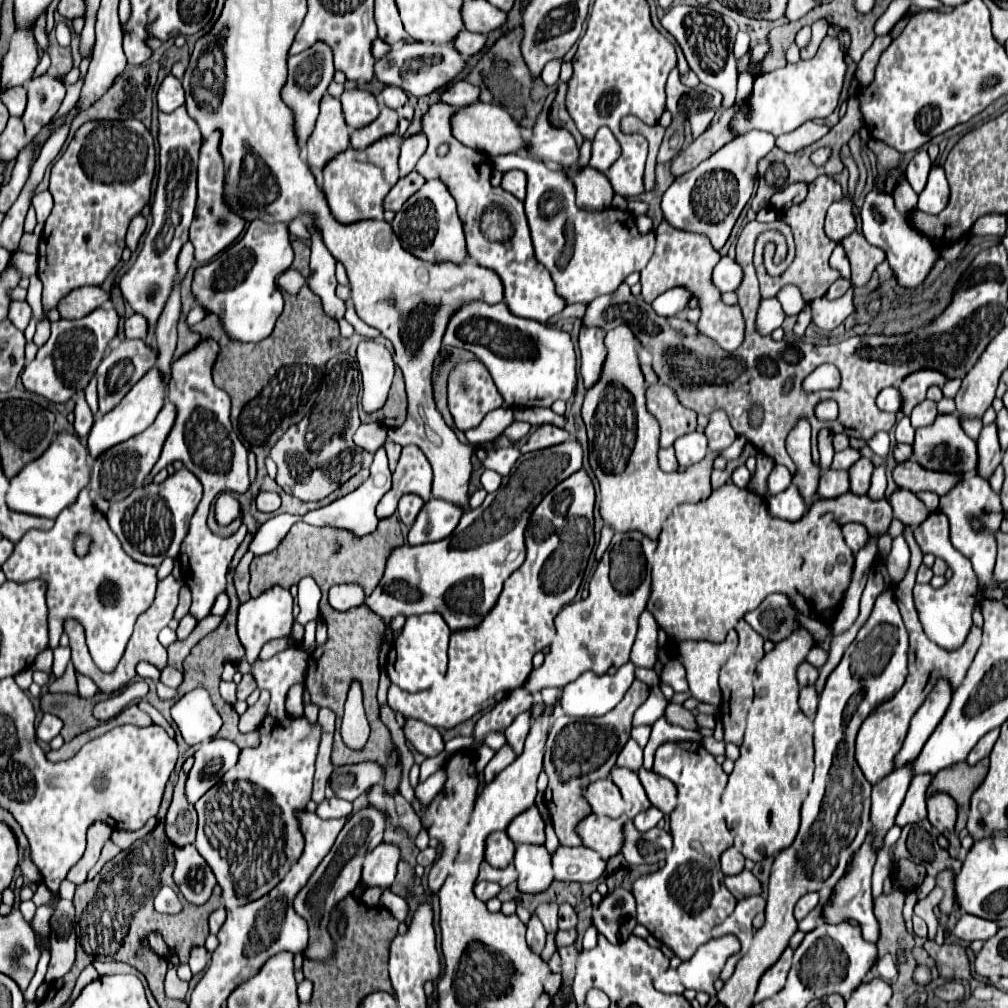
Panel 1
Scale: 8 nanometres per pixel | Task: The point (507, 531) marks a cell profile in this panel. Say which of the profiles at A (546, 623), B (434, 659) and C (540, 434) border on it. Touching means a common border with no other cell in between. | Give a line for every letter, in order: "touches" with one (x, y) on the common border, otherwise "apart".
A: touches (529, 521)
B: touches (436, 613)
C: touches (546, 446)

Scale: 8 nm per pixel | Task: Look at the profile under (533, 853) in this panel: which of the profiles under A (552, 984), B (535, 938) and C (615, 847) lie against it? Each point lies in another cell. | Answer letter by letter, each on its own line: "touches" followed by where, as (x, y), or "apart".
A: apart
B: apart
C: apart

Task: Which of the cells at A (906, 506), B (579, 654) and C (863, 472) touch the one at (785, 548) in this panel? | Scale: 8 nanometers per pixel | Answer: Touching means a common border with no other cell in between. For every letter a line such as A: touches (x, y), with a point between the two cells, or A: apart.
A: touches (891, 507)
B: touches (649, 595)
C: touches (858, 494)

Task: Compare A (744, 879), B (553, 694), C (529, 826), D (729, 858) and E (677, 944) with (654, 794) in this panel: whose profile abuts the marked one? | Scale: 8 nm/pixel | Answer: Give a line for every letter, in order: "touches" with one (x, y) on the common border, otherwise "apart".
A: apart
B: apart
C: apart
D: apart
E: touches (673, 784)

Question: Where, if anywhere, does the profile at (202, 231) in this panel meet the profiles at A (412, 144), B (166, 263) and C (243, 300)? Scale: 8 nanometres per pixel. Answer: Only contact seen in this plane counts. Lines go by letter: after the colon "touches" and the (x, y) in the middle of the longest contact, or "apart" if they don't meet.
A: apart
B: touches (196, 189)
C: touches (220, 252)

